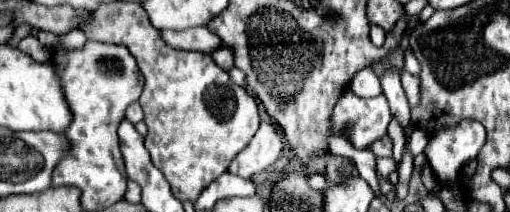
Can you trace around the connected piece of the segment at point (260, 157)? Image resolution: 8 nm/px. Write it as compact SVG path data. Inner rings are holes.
M262 117L260 129L252 137L252 141L234 157L228 171L232 175L252 181L254 175L266 171L280 157L284 143L286 141L280 127L268 117Z

